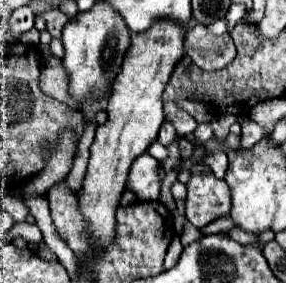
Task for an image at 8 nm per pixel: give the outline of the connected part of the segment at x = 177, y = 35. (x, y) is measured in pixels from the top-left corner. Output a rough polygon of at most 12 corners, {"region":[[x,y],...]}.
{"region":[[183,27],[131,35],[97,127],[81,213],[113,241],[129,167],[165,121]]}

